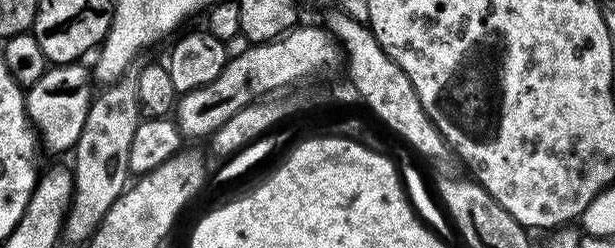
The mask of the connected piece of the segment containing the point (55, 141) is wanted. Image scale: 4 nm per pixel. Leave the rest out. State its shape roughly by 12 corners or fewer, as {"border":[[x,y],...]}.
{"border":[[47,67],[25,89],[44,148],[69,153],[92,103],[92,72]]}

